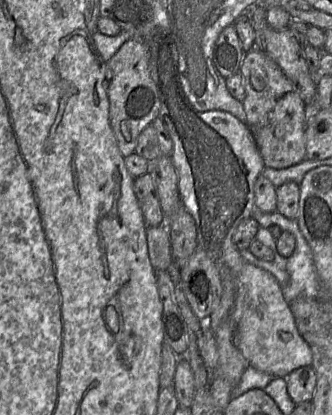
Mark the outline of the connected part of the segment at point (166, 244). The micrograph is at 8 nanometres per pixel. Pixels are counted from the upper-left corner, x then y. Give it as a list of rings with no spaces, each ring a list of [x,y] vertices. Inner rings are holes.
[[[165,216],[160,225],[146,228],[149,259],[156,273],[168,270],[173,261],[170,229],[169,217]]]

